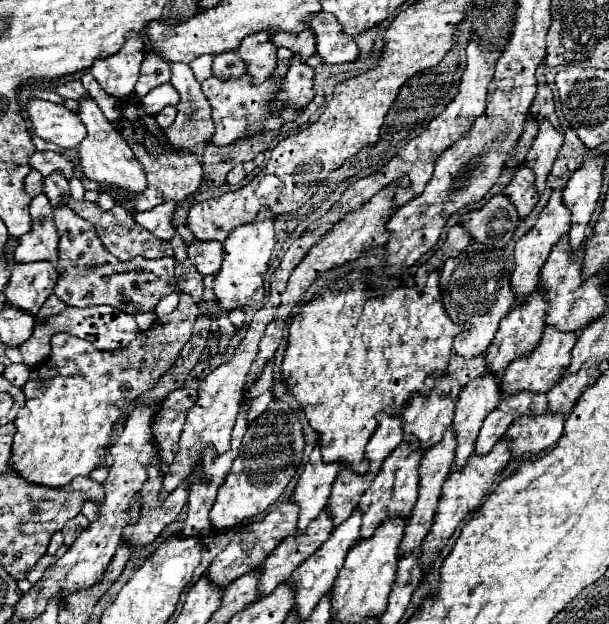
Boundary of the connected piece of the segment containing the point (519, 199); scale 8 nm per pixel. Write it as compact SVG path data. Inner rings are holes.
M520 165L514 171L514 177L510 185L504 189L506 197L512 201L512 205L518 211L520 219L526 219L534 205L538 203L538 193L534 189L534 173L530 173L530 167Z

